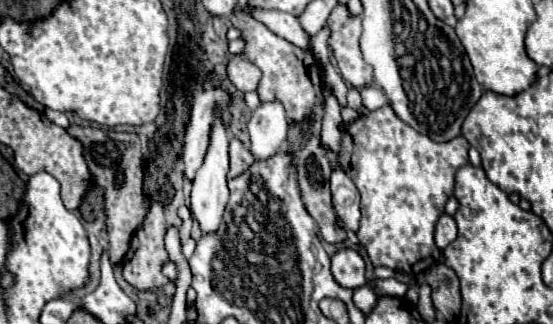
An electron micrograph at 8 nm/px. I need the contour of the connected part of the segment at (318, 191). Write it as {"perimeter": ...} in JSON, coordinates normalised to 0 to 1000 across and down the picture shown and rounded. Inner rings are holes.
{"perimeter":[[[562,417],[555,429],[555,448],[533,472],[533,491],[537,491],[537,522],[541,522],[541,577],[544,577],[544,608],[552,614],[552,633],[555,633],[555,651],[566,664],[570,688],[577,694],[580,707],[580,725],[588,744],[595,750],[606,750],[606,744],[620,744],[624,738],[624,713],[613,707],[606,694],[606,651],[602,651],[602,633],[599,633],[599,590],[595,590],[595,540],[599,540],[599,509],[595,509],[595,491],[591,491],[591,460],[584,454],[584,435],[577,417]]]}

